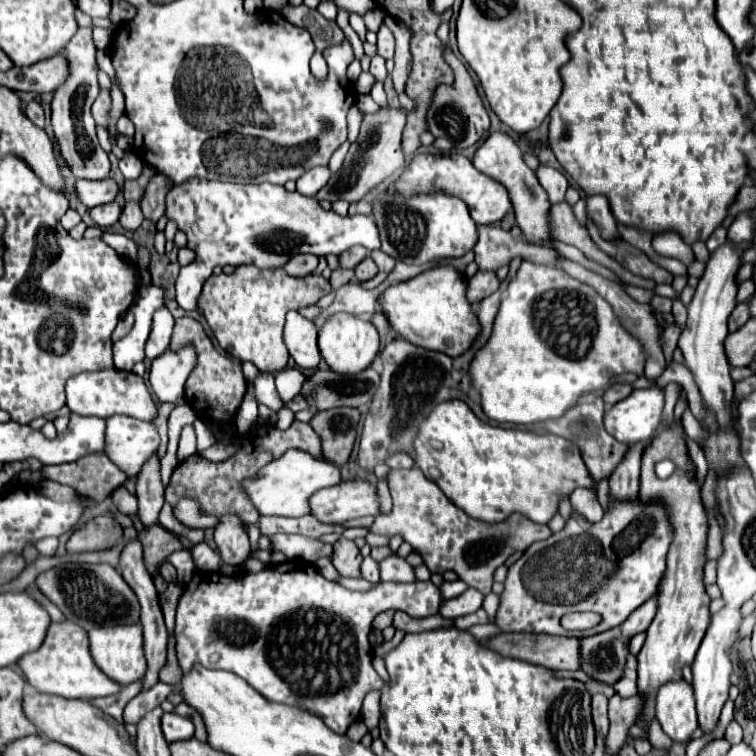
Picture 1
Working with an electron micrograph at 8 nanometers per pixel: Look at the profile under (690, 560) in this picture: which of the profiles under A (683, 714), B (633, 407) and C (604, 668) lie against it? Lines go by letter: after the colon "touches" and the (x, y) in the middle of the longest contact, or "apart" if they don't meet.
A: touches (657, 692)
B: touches (656, 434)
C: touches (655, 612)

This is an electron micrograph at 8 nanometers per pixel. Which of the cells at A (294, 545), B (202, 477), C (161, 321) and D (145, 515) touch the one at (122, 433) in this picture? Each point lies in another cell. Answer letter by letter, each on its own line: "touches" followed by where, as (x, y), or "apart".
A: apart
B: apart
C: apart
D: touches (144, 463)

